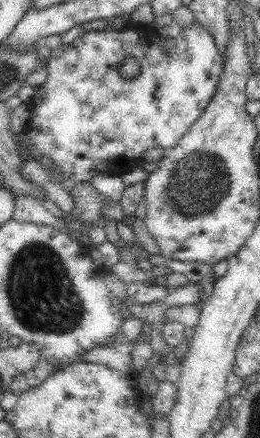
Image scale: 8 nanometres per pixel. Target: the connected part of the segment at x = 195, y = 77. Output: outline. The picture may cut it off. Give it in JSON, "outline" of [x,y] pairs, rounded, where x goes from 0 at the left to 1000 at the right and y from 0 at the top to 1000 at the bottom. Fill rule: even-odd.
{"outline":[[[750,48],[738,57],[704,62],[685,84],[673,87],[612,87],[608,78],[588,78],[588,91],[573,91],[558,89],[558,82],[531,82],[523,84],[527,91],[519,94],[515,105],[488,105],[488,110],[481,110],[481,96],[473,96],[473,91],[450,91],[450,82],[458,80],[462,73],[435,64],[327,71],[319,82],[292,87],[273,100],[250,105],[238,103],[231,110],[200,114],[196,128],[188,128],[181,142],[181,158],[188,164],[177,185],[131,203],[131,217],[112,228],[115,265],[88,295],[100,340],[73,340],[77,354],[88,365],[127,363],[142,365],[150,372],[158,370],[158,361],[196,361],[200,372],[223,384],[223,393],[231,393],[235,411],[227,422],[265,443],[281,429],[288,429],[288,420],[350,416],[350,406],[358,406],[350,388],[381,393],[381,388],[412,374],[412,361],[435,361],[435,365],[458,365],[458,361],[515,361],[538,368],[550,347],[573,342],[573,338],[665,338],[665,333],[673,333],[673,329],[681,329],[681,324],[727,301],[735,283],[742,283],[742,279],[788,256],[796,237],[812,233],[819,215],[835,210],[835,187],[842,187],[842,178],[858,162],[858,128],[835,116],[835,107],[827,105],[808,73],[762,50]],[[488,128],[527,135],[535,148],[542,148],[542,164],[500,180],[473,176],[473,171],[458,167],[462,139]]]}

